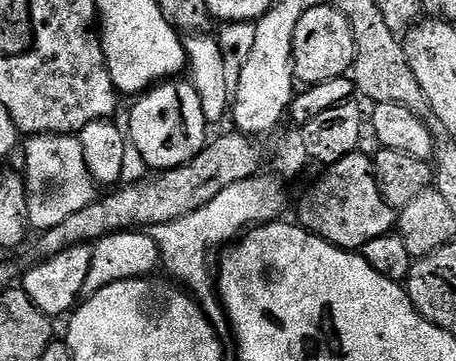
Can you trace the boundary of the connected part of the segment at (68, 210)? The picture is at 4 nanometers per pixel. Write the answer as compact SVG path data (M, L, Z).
M78 135L33 136L22 145L22 152L23 164L27 167L29 222L36 233L42 234L53 226L61 226L65 218L77 214L77 210L85 210L85 206L97 199L97 185L89 174L89 166L85 166L85 150L81 150Z

